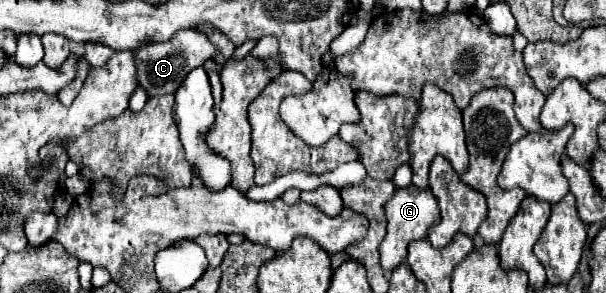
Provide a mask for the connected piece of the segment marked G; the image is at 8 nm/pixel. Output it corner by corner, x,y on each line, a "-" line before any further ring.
410,186
410,188
398,188
394,192
394,196
386,202
384,210
386,210
386,218
388,218
388,234
380,248
380,262
382,262
386,276
390,276
390,272
406,260
408,244
412,240
424,240
428,236
428,230
440,222
440,208
438,208
438,200
430,192
430,188
418,190
418,188

